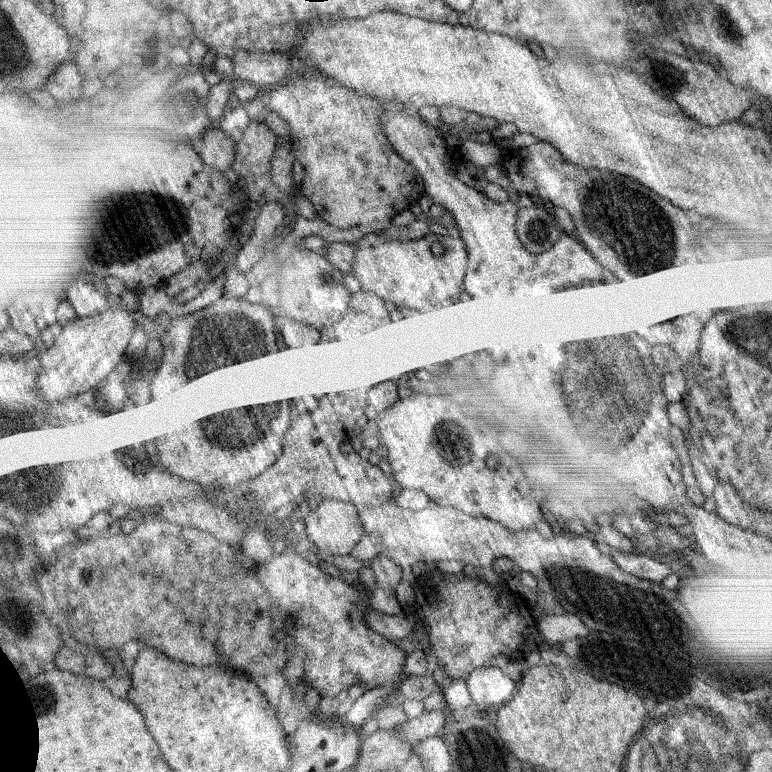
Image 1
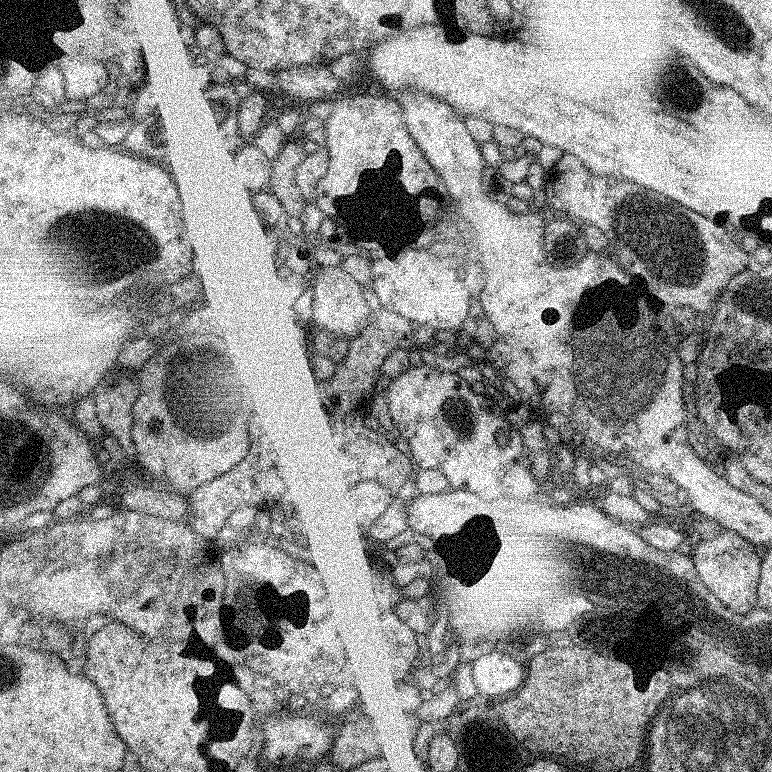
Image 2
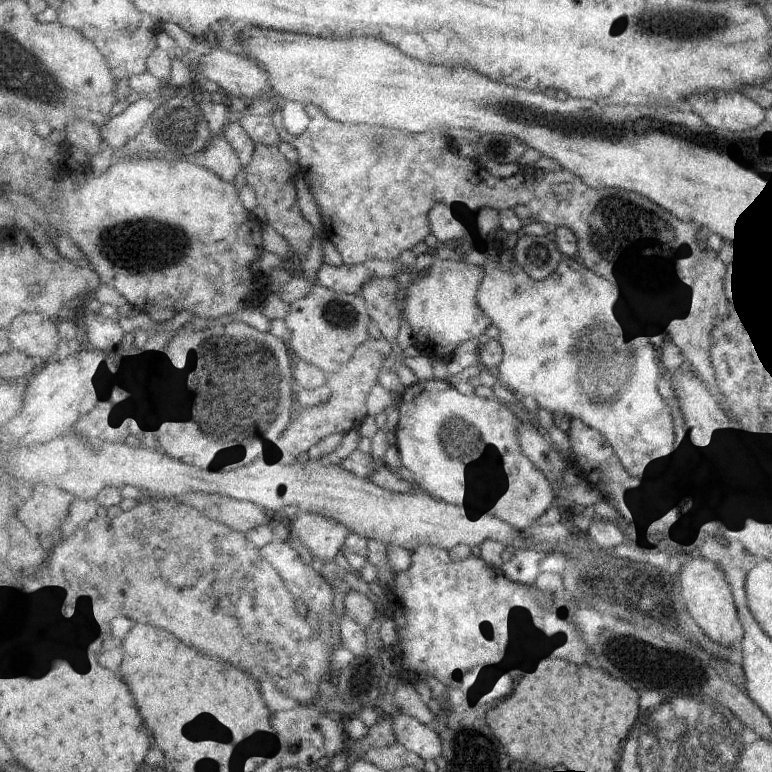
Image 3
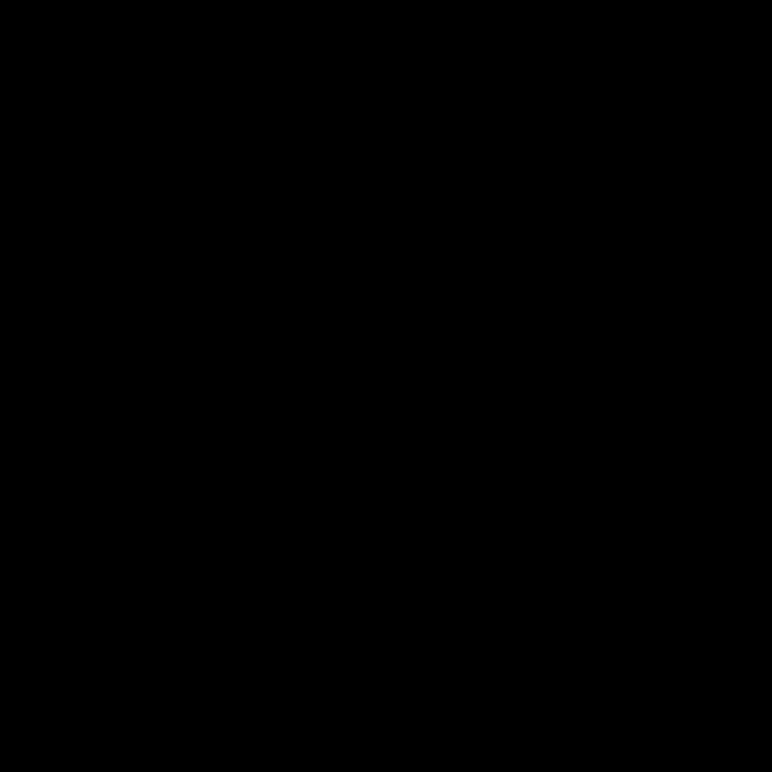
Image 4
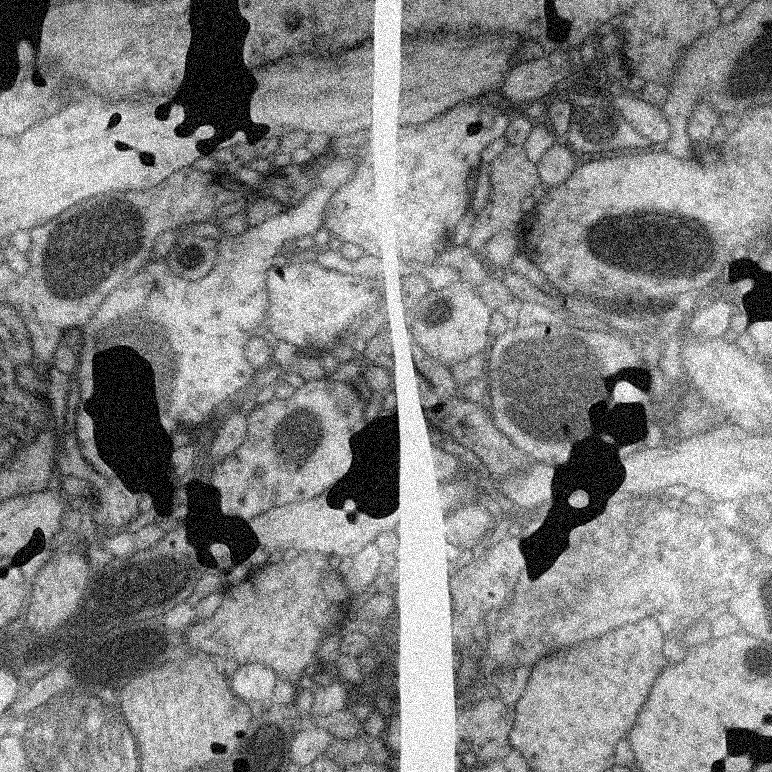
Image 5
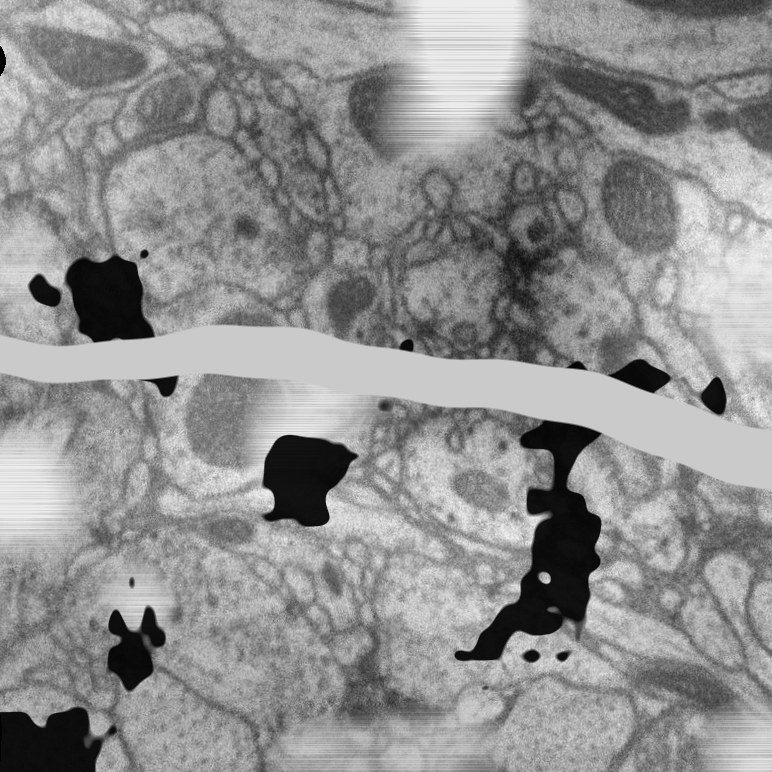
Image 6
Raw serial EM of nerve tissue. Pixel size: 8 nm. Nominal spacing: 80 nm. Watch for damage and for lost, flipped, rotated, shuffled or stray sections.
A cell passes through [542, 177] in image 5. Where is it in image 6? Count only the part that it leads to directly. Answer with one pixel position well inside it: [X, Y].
[222, 115]

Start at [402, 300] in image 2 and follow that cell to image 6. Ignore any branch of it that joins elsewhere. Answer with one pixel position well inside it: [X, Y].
[461, 291]

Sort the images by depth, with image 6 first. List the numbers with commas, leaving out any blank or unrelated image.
6, 3, 5, 1, 2

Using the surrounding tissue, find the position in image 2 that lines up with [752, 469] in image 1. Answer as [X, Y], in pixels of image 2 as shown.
[764, 431]

